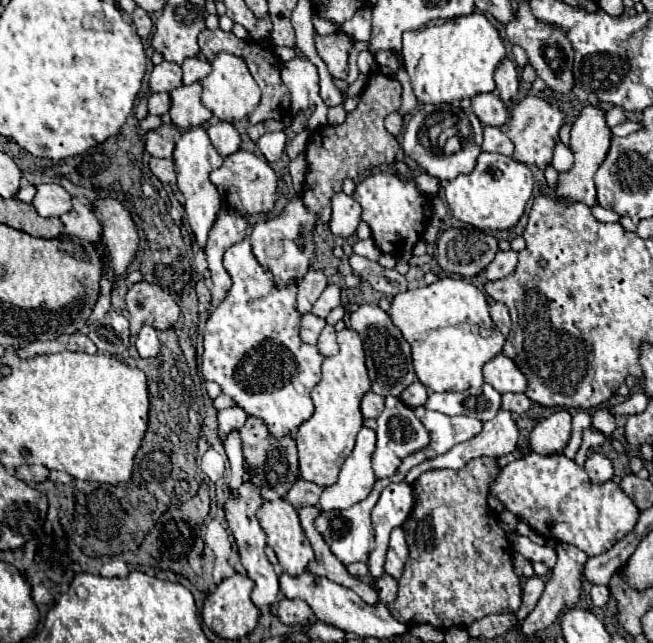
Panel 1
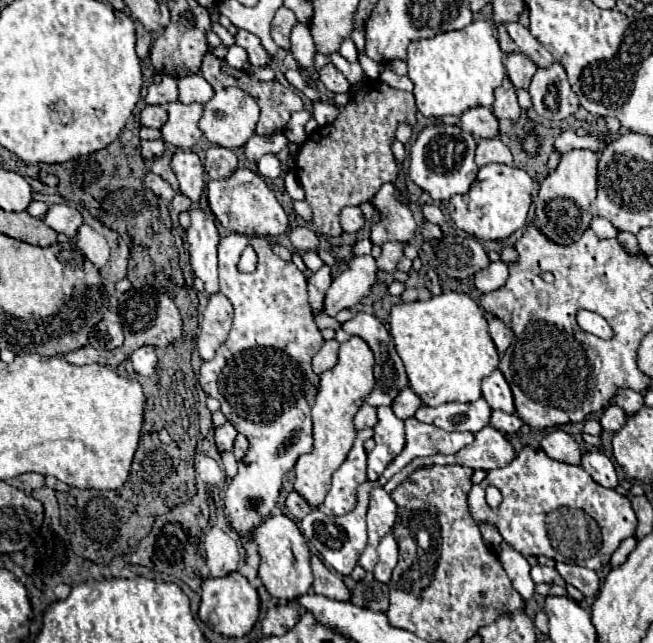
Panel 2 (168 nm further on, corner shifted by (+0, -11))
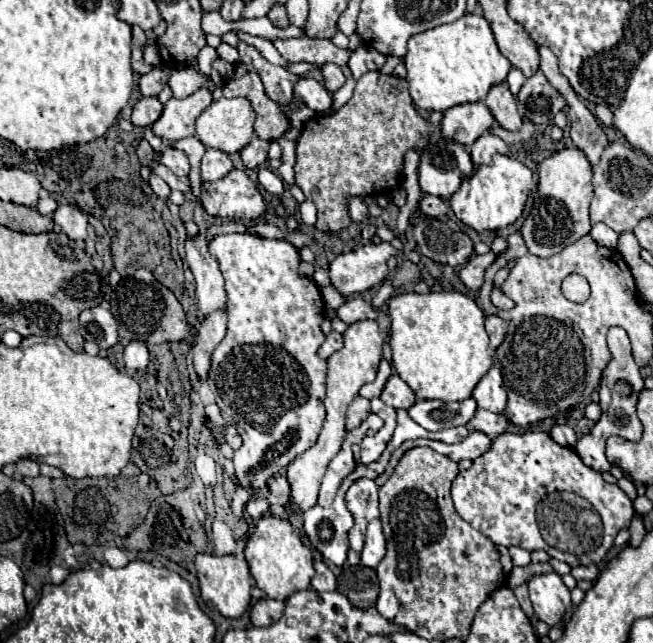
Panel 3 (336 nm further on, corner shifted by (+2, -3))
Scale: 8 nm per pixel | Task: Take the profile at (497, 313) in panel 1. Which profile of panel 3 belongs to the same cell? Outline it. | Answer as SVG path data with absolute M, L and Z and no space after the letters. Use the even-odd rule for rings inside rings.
M488 315L486 317L486 331L490 335L490 347L496 349L502 341L504 341L504 335L506 335L506 329L508 329L508 323L496 315Z

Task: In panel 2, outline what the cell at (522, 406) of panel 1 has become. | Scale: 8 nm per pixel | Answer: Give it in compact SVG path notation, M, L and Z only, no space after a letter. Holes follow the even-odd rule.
M492 411L492 417L490 417L490 425L502 433L516 433L520 427L522 427L522 421L516 413L508 415L504 411Z

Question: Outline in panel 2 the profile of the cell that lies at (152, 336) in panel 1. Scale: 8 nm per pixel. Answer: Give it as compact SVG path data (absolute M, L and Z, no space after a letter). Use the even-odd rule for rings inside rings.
M140 347L136 349L132 355L130 355L130 361L132 361L132 367L138 375L152 375L154 369L156 369L156 353L154 353L154 347Z

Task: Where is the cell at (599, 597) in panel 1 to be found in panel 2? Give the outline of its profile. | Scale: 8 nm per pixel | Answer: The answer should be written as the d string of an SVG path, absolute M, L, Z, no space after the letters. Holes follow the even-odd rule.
M556 563L558 573L564 577L564 581L570 585L574 585L578 591L582 591L586 597L594 599L598 595L600 589L600 579L594 571L586 569L586 567L578 567L578 565L568 565L568 563Z

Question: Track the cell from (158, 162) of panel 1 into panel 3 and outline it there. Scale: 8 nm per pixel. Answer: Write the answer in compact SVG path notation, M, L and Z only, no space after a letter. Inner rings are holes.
M152 173L152 175L150 175L150 179L148 179L148 183L150 183L150 187L154 185L154 193L156 193L158 197L168 199L168 195L170 195L170 187L166 185L166 181L164 181L164 179L160 179L160 177L156 177L156 175Z

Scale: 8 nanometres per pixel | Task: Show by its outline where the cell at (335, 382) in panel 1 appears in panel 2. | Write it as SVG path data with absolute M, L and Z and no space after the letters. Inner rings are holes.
M352 337L350 341L340 345L338 363L320 375L318 397L312 407L314 419L314 449L308 455L302 455L296 463L296 479L294 489L310 503L310 507L318 507L330 489L332 473L344 463L354 439L354 415L364 399L374 389L374 353L362 337Z

